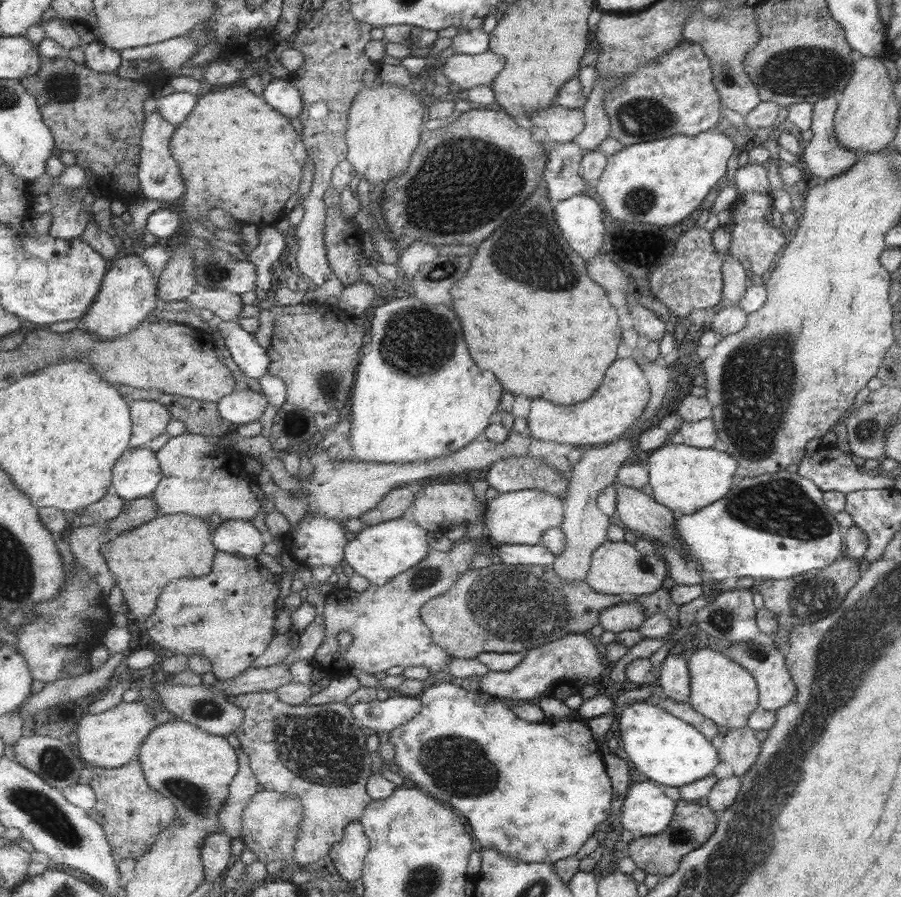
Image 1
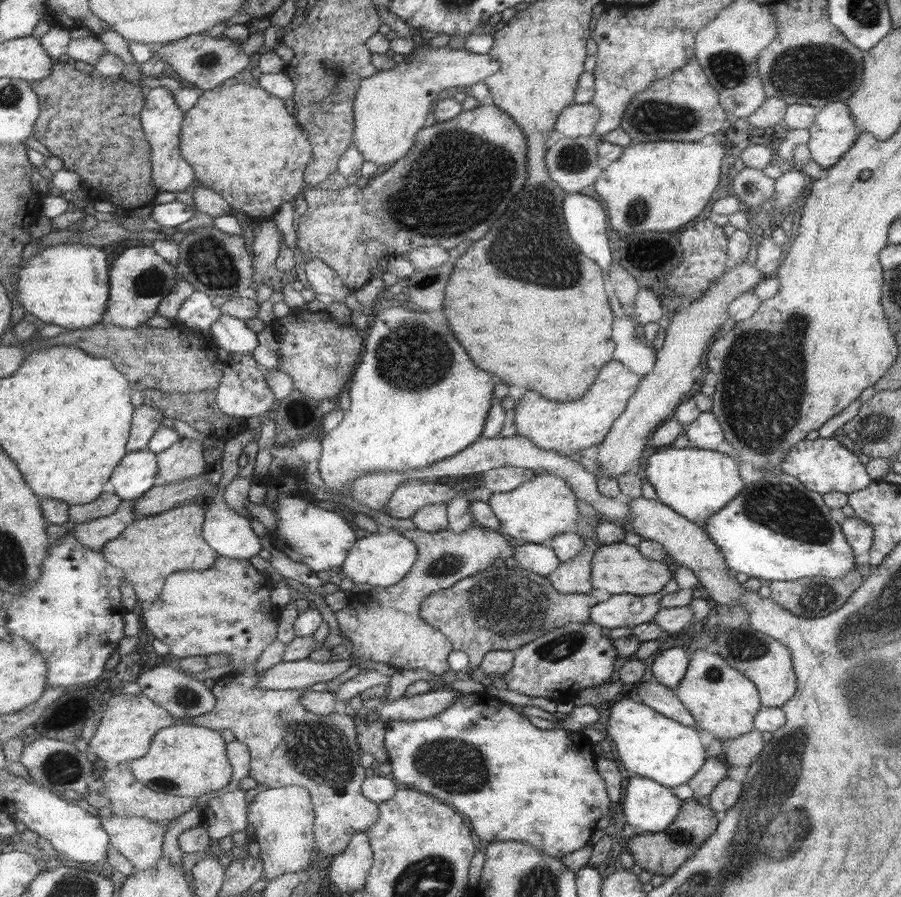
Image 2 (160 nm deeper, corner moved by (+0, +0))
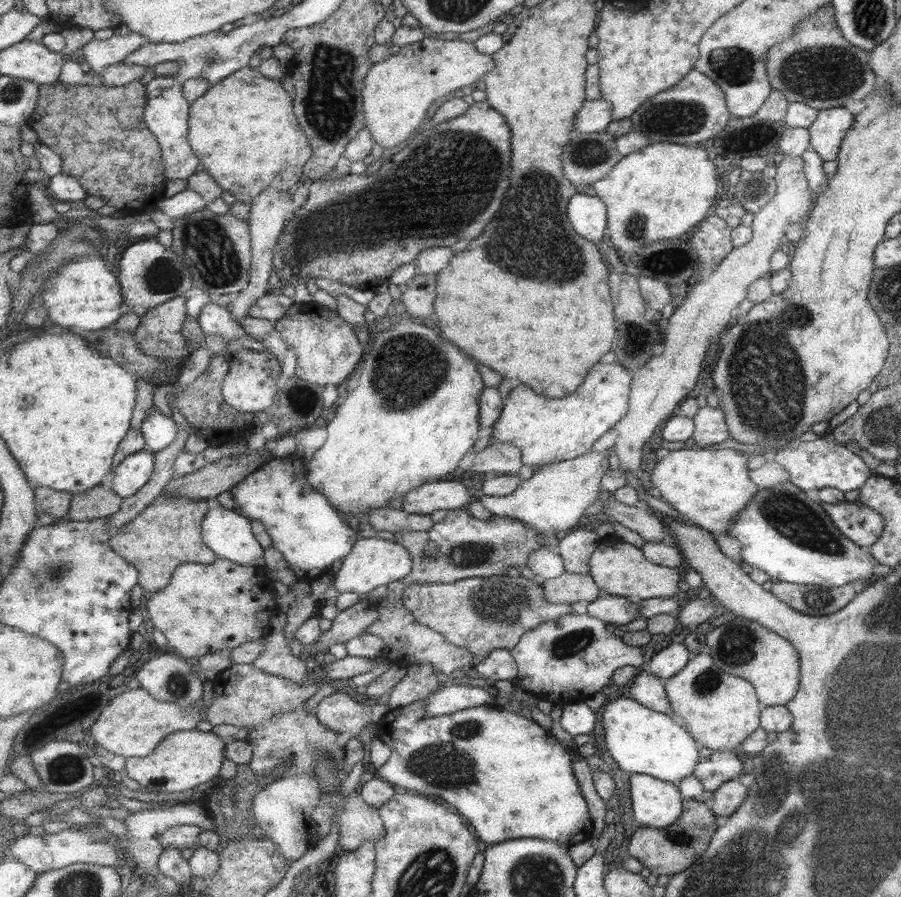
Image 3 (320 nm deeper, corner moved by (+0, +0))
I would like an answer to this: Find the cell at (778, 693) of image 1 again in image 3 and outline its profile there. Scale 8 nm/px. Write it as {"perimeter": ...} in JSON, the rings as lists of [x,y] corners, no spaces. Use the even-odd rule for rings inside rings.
{"perimeter":[[[733,618],[717,628],[713,628],[705,642],[709,646],[711,658],[721,671],[746,679],[754,687],[760,704],[784,706],[796,693],[801,681],[801,666],[798,651],[787,639],[761,626],[751,619]]]}

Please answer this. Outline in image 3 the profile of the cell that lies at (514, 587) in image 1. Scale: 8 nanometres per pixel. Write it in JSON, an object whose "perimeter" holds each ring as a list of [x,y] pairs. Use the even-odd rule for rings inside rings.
{"perimeter":[[[507,574],[483,578],[464,578],[452,583],[415,583],[401,595],[405,605],[420,623],[439,631],[451,643],[469,649],[475,656],[486,659],[494,650],[514,649],[532,628],[573,612],[571,603],[551,604],[538,578],[511,577]]]}

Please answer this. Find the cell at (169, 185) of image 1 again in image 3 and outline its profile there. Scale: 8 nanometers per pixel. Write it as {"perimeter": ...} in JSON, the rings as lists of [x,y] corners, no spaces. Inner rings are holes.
{"perimeter":[[[152,76],[147,81],[148,103],[146,106],[147,126],[155,133],[162,146],[164,161],[166,162],[166,177],[168,180],[188,178],[197,173],[200,156],[194,151],[190,143],[190,108],[192,102],[186,97],[183,80],[179,76]]]}

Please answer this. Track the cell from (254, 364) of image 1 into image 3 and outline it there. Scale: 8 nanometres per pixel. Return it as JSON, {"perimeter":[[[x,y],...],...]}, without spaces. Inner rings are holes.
{"perimeter":[[[215,297],[209,301],[198,316],[198,322],[206,334],[217,335],[235,344],[237,338],[245,336],[245,330],[240,321],[233,318],[228,307],[215,303]]]}

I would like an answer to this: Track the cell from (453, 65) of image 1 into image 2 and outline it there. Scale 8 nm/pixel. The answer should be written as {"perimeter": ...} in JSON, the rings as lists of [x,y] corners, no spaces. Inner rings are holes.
{"perimeter":[[[424,45],[424,47],[415,48],[404,57],[405,60],[398,62],[393,70],[378,71],[375,76],[371,76],[361,83],[355,101],[355,145],[361,149],[366,160],[377,166],[397,162],[399,158],[403,158],[411,150],[416,141],[417,133],[425,128],[427,114],[429,114],[429,110],[433,109],[432,104],[439,102],[439,94],[443,90],[455,88],[455,86],[473,86],[473,84],[486,81],[493,74],[499,73],[501,69],[501,63],[490,54],[475,54],[465,48],[451,49],[447,46],[432,48]]]}

